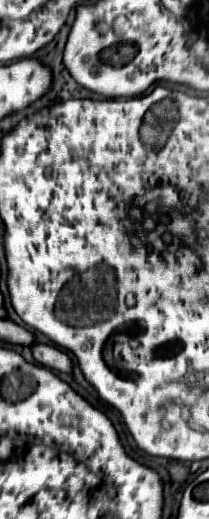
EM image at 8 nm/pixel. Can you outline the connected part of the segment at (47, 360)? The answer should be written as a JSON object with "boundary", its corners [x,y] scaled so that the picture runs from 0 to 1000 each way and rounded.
{"boundary":[[[158,663],[148,667],[148,682],[167,690],[177,701],[215,705],[215,709],[244,709],[244,713],[282,713],[282,717],[340,717],[340,694],[330,686],[282,674],[273,667],[244,667],[244,663]]]}

